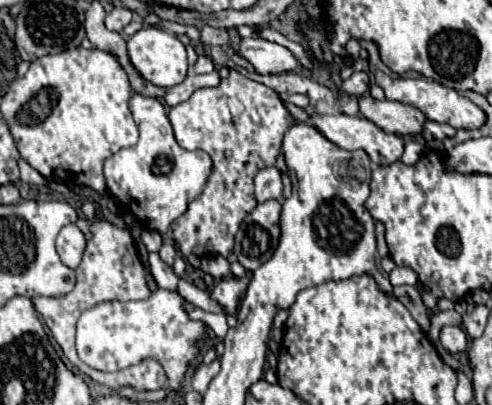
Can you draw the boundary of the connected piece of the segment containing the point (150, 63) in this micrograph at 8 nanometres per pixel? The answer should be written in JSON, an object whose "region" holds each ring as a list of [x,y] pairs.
{"region":[[[147,27],[147,29],[137,31],[133,37],[127,39],[127,49],[129,49],[129,57],[131,57],[131,63],[135,65],[135,69],[157,87],[163,87],[163,89],[175,87],[187,77],[185,45],[175,35],[171,35],[159,27]]]}

